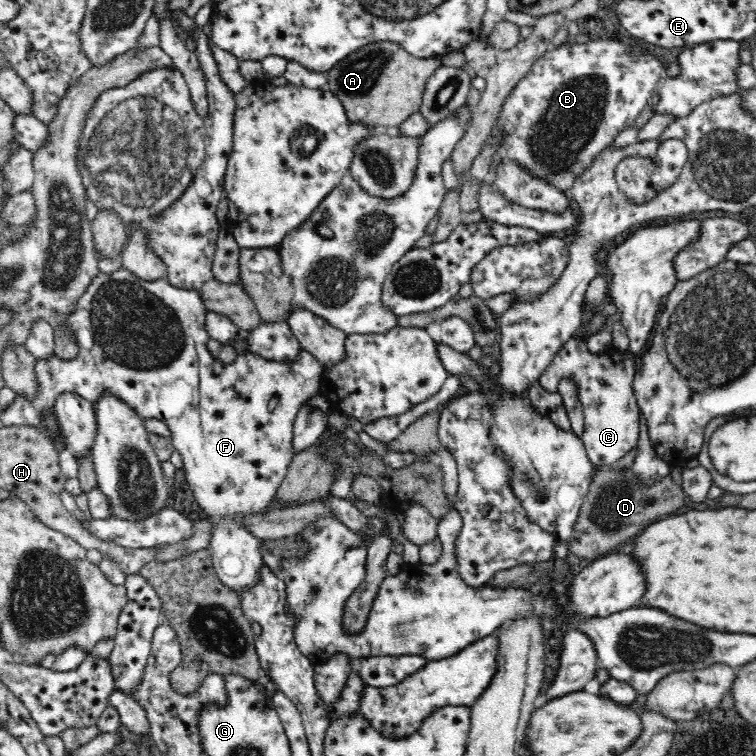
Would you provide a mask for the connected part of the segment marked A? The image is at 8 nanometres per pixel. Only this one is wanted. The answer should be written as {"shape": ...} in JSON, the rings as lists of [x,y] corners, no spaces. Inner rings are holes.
{"shape":[[[380,41],[374,44],[367,44],[344,57],[336,66],[333,66],[327,73],[328,88],[338,99],[344,109],[346,117],[354,123],[366,125],[372,130],[374,127],[382,126],[392,132],[411,114],[418,113],[422,104],[422,94],[428,82],[428,78],[436,75],[436,70],[441,67],[442,61],[439,57],[428,57],[427,59],[416,58],[406,52],[396,42]]]}

